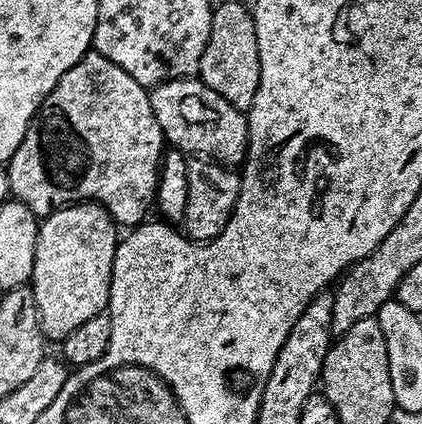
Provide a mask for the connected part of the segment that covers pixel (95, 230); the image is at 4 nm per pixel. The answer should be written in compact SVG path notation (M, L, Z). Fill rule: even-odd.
M95 202L59 208L43 217L39 225L30 287L45 337L63 342L82 322L90 322L90 318L107 309L118 225L107 210Z

